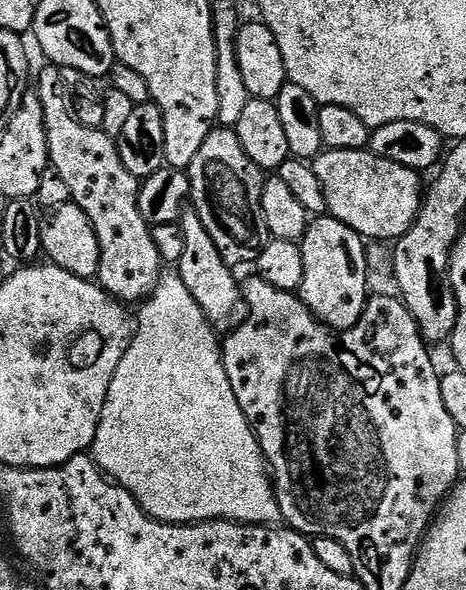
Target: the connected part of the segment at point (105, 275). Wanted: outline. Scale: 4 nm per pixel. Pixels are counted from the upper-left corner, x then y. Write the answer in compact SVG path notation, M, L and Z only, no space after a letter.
M47 68L41 71L40 82L34 85L34 89L40 94L42 103L42 115L48 140L48 160L51 168L56 169L58 175L62 175L66 187L70 187L72 201L78 207L82 207L82 211L86 211L86 215L98 235L98 247L100 248L98 284L121 303L143 302L155 293L160 283L162 262L158 255L158 247L154 247L152 229L146 223L146 219L142 219L138 207L141 182L134 175L130 175L130 171L126 171L126 163L122 163L122 159L118 155L115 140L109 137L103 128L91 129L76 121L71 109L68 108L68 93L64 89L60 69Z

